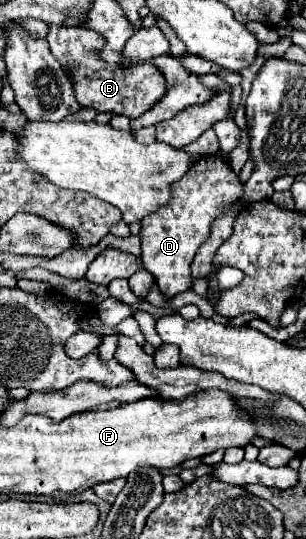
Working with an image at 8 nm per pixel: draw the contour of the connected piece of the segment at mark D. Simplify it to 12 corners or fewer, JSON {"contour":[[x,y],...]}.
{"contour":[[220,155],[196,159],[140,221],[142,265],[188,291],[214,219],[244,193]]}

